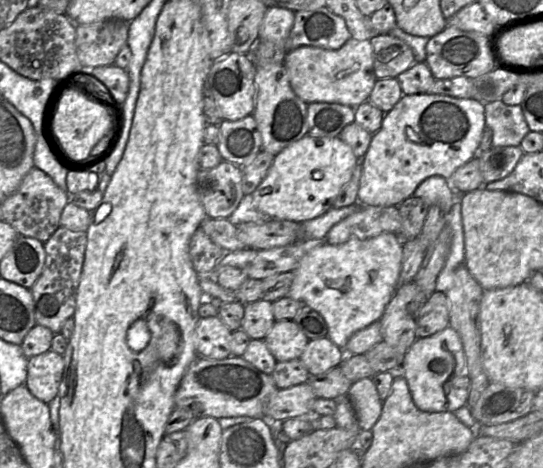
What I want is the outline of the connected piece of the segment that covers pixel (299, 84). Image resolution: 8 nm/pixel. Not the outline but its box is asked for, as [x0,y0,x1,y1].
[283,38,377,108]

